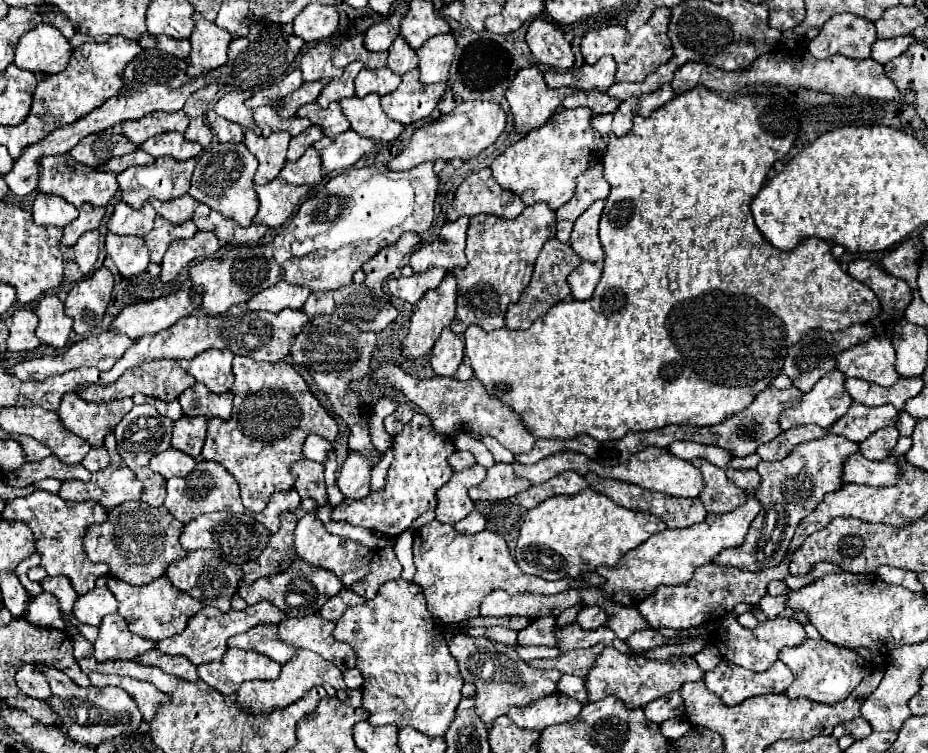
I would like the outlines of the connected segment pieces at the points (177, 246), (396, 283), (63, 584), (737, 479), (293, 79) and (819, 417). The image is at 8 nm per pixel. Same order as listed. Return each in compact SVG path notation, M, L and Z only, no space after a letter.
M196 232L192 238L188 240L176 240L172 242L172 246L168 248L168 252L164 254L162 260L162 272L160 272L160 280L168 282L174 280L182 268L186 268L190 262L200 260L200 258L210 258L220 250L218 238L216 234L206 232Z
M430 268L428 272L412 274L410 278L390 278L387 282L388 288L392 296L414 304L416 300L420 300L426 294L426 290L440 286L444 274L446 272L440 268Z
M56 576L56 578L44 578L40 584L46 592L50 592L58 598L62 612L68 618L72 618L72 608L74 608L74 602L78 598L72 582L68 582L68 578L64 578L64 576Z
M756 469L750 470L726 470L726 476L742 490L746 492L754 492L756 486L760 484L760 476Z
M294 70L294 72L290 72L288 76L284 76L284 82L274 90L274 102L280 100L280 98L284 98L286 94L294 92L296 88L300 88L302 82L304 82L304 80L302 80L302 72L300 72L300 70Z
M832 370L824 378L820 378L816 386L802 396L800 406L788 408L780 414L778 422L782 430L802 424L816 424L820 428L828 428L838 418L842 418L852 404L852 398L844 390L844 380L846 378L838 370Z

